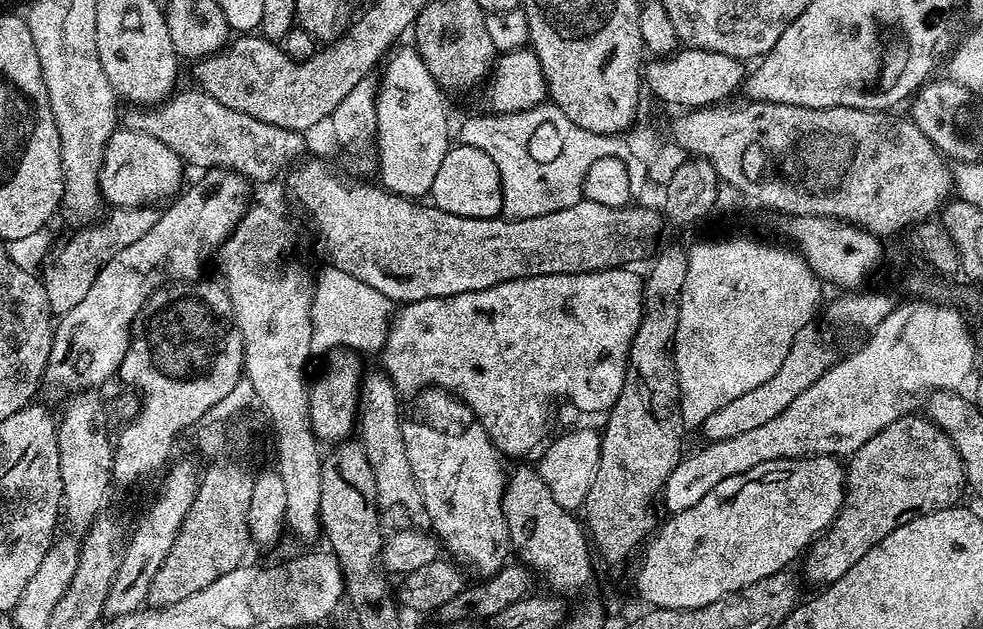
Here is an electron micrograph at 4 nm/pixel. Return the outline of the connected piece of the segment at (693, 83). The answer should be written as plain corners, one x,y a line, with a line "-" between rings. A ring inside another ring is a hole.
681,47
670,56
656,58
653,64
643,69
642,80
660,100
668,104
677,104
680,110
706,108
727,101
732,91
743,85
746,68
733,56
707,52
697,48

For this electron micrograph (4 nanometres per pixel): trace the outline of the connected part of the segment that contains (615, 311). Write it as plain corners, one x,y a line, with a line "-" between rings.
625,266
607,268
601,272
583,272
573,276
570,274
527,276
521,280
511,280
502,282
498,286
490,286
486,290
467,292
457,296
443,296
442,298
426,298
413,304
405,304
391,319
388,340
382,351
383,371
387,372
392,379
392,384
397,392
405,397
412,395
415,397
433,386
452,393
478,418
478,422
486,430
486,434
491,438
492,445
496,447
497,452
505,457
528,456
536,447
539,449
545,443
544,435
548,432
548,415
551,414
556,400
572,400
574,407
581,408
584,412
600,412
600,414
606,414
614,406
614,402
618,402
618,394
622,394
622,386
626,382
628,352
632,348
632,339
635,338
644,317
644,280
641,273
639,276
638,273
631,272
632,270
631,267

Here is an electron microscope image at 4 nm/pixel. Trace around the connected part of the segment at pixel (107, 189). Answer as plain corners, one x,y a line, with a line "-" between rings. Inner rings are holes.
117,130
104,151
104,164
100,167
100,194
107,203
109,200
109,205
117,208
152,206
157,203
155,200
167,201
181,191
185,183
184,171
184,161
170,150
170,146
158,142
158,138
150,138
150,134
145,132

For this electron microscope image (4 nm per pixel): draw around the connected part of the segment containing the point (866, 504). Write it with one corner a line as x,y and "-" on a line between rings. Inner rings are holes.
905,414
890,422
880,433
872,438
857,452
850,456
846,464
844,477
844,501
840,507
840,513
834,518
834,522
826,531
820,533
812,541
803,557
803,579
808,579
816,586
827,586
838,582
866,550
878,546
886,534
894,531
898,525
914,519
934,510
951,508
957,503
960,491
966,488
964,464
960,460
960,454
955,448
955,443
943,432
938,425
932,423
923,415

